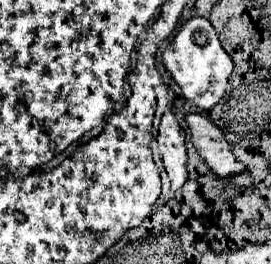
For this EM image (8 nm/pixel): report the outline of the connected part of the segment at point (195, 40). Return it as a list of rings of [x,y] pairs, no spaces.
[[[191,17],[187,23],[181,25],[175,39],[163,51],[163,65],[173,81],[181,87],[183,97],[193,101],[199,109],[211,109],[217,105],[233,71],[231,57],[223,51],[213,25],[205,17]]]

